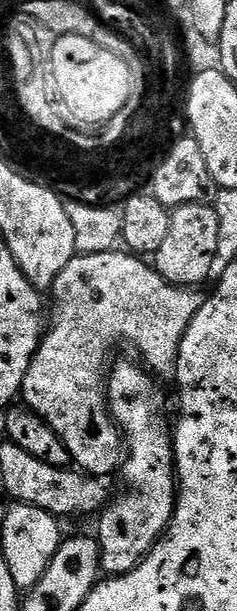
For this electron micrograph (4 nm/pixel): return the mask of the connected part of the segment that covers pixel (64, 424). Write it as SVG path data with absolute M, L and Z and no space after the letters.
M128 251L83 253L73 257L71 263L67 263L67 267L63 267L63 271L59 271L55 279L51 290L53 326L50 329L48 326L47 332L42 336L37 353L31 359L31 367L27 367L27 375L21 384L20 396L23 398L24 408L42 417L61 436L72 464L90 477L105 479L110 476L108 473L116 474L123 460L123 438L109 414L109 402L105 395L109 352L120 341L126 341L141 352L140 360L158 378L165 377L168 373L170 376L177 367L183 335L203 300L196 288L169 284L150 262L148 265L145 261L148 260Z

